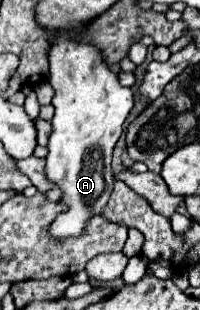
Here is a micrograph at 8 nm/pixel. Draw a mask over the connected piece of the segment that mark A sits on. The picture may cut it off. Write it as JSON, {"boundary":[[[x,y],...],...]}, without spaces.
{"boundary":[[[58,38],[50,46],[48,58],[50,84],[54,88],[52,106],[56,108],[56,114],[46,146],[44,176],[62,190],[60,204],[66,206],[66,210],[48,224],[48,236],[52,240],[66,240],[70,236],[82,236],[90,218],[102,214],[108,204],[114,184],[114,174],[110,170],[112,150],[122,136],[124,120],[134,106],[134,92],[132,88],[118,84],[116,74],[108,70],[94,46]]]}

